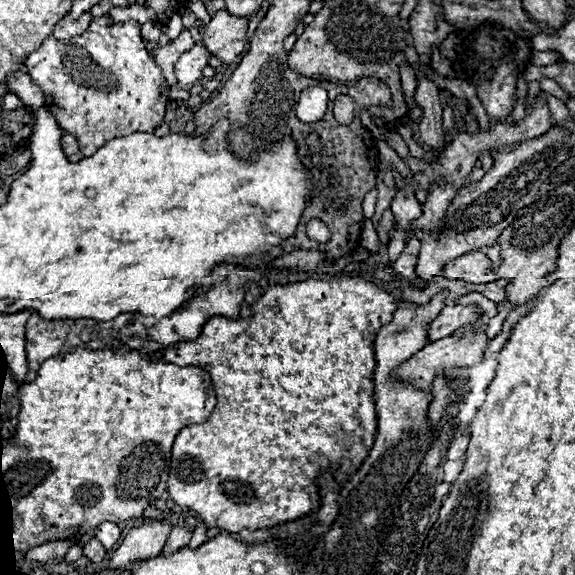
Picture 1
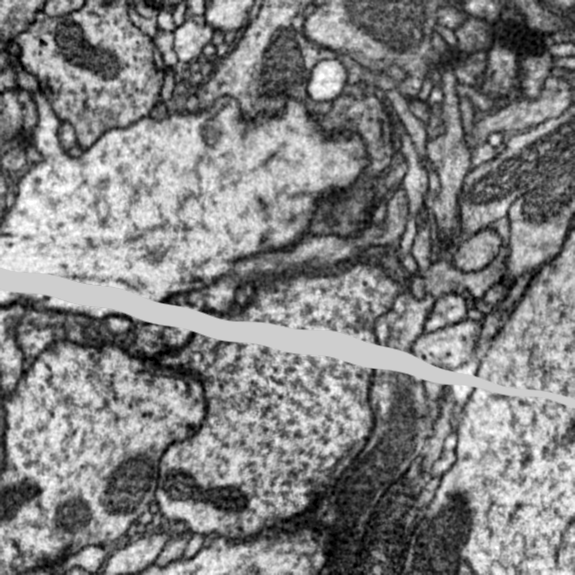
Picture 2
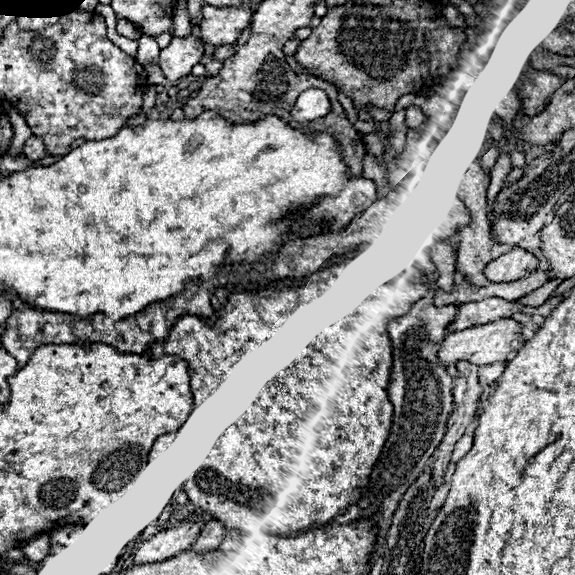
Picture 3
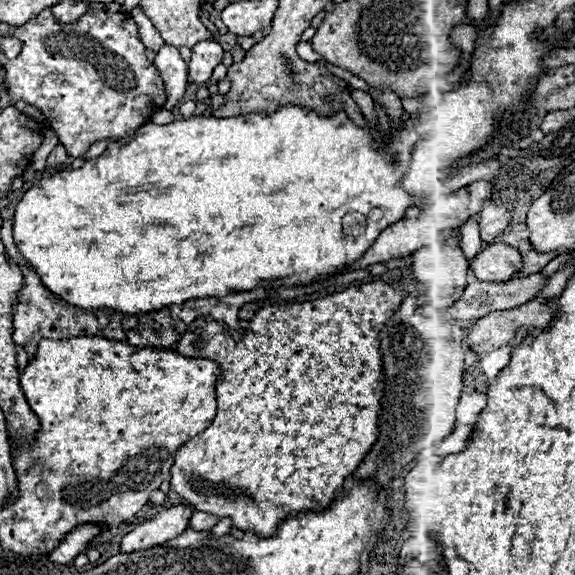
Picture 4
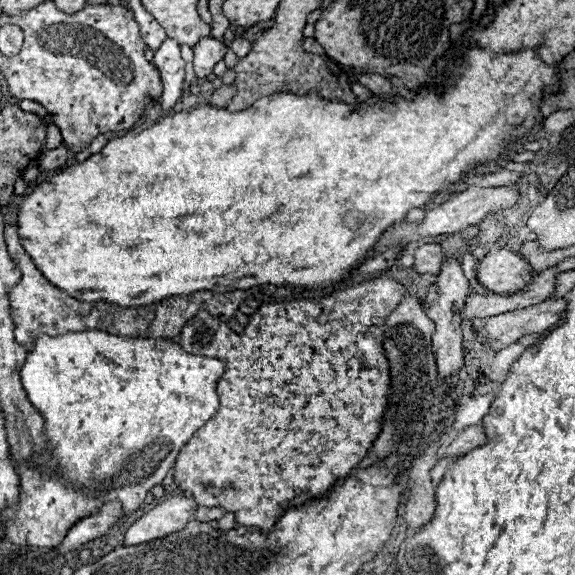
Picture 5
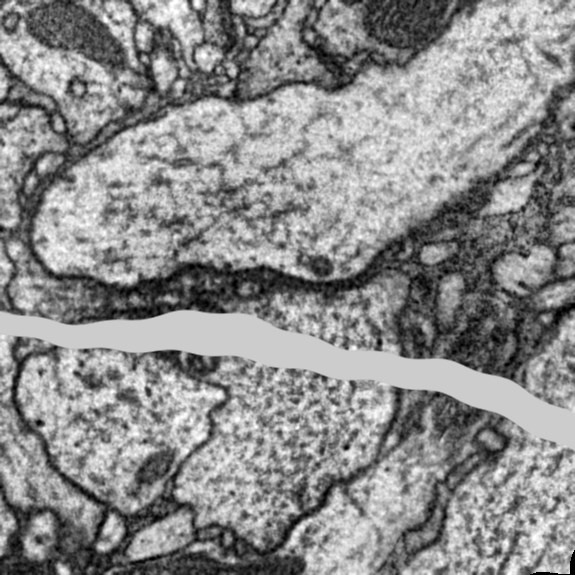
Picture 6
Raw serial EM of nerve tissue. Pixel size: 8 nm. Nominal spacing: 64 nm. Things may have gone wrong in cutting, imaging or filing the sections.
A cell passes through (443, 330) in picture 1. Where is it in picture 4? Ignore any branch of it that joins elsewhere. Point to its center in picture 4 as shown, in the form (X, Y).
(480, 297)

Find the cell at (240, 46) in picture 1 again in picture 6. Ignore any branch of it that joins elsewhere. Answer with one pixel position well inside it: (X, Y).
(256, 1)

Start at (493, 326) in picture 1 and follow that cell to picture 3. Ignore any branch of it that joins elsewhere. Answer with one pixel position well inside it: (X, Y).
(538, 298)

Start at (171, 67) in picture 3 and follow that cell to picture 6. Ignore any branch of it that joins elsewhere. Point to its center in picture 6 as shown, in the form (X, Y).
(208, 57)

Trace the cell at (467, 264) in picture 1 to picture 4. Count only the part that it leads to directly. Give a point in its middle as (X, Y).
(500, 263)

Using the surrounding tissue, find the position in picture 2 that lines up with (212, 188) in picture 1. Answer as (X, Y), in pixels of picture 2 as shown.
(213, 178)

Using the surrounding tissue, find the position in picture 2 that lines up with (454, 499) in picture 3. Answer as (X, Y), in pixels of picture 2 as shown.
(439, 506)

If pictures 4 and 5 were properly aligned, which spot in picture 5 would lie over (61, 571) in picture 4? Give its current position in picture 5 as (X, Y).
(61, 567)

